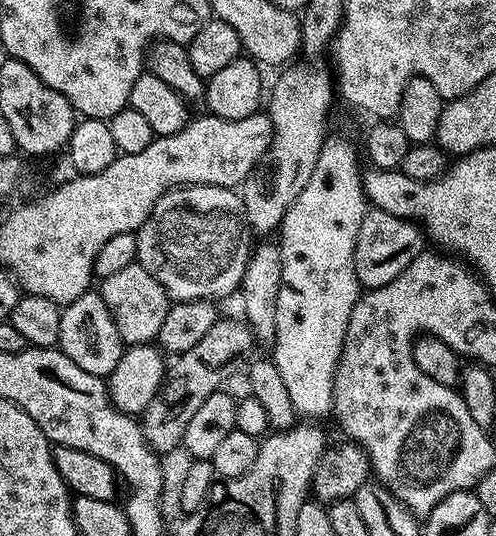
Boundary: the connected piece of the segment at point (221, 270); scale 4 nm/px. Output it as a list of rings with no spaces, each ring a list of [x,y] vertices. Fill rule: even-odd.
[[[185,185],[170,189],[137,231],[137,263],[152,273],[161,287],[165,287],[172,302],[220,299],[230,293],[232,296],[243,282],[253,248],[250,239],[243,199],[235,189],[216,185]]]

